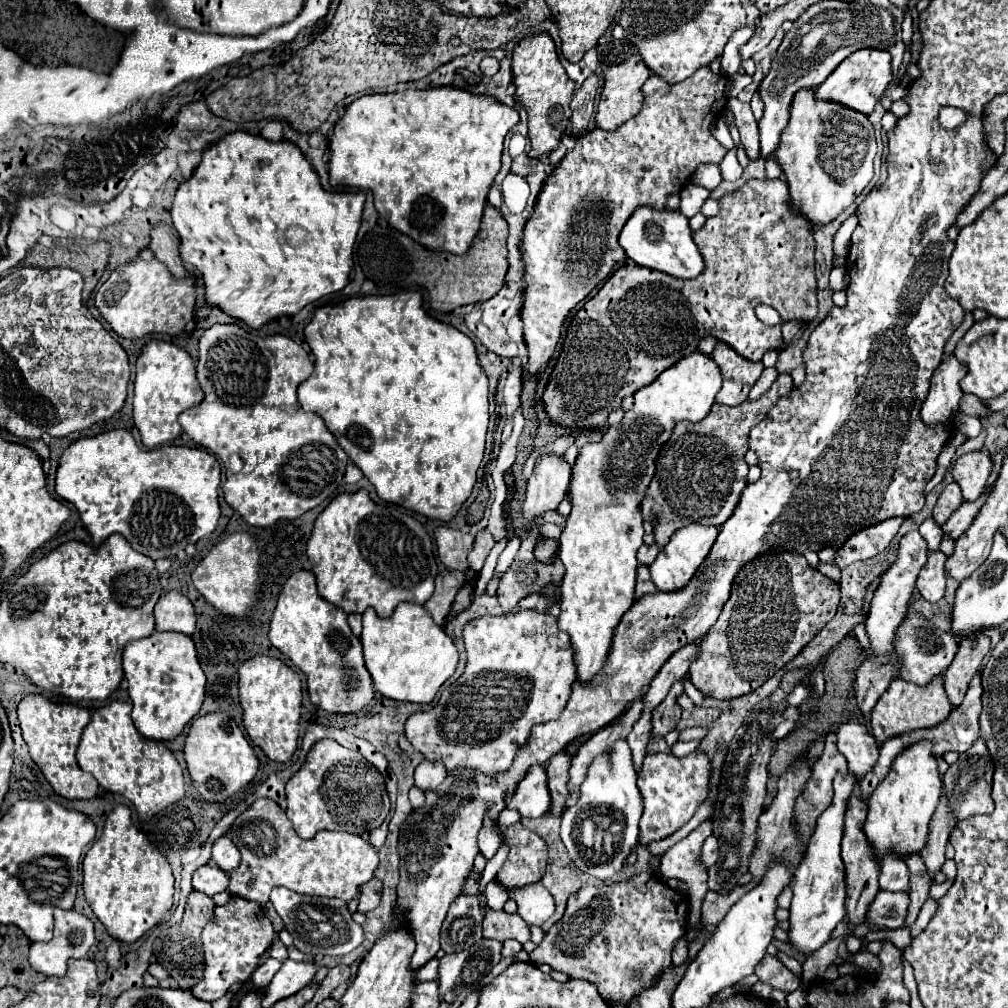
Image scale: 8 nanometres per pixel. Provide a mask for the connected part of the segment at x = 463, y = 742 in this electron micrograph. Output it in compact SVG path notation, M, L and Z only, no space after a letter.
M517 610L503 616L487 614L471 620L463 628L463 642L467 648L467 664L465 672L453 684L455 690L433 708L411 714L405 722L405 736L417 752L427 760L443 762L449 772L469 768L487 776L497 776L509 770L519 748L527 744L533 724L555 720L563 712L571 686L577 680L571 642L569 636L557 628L555 616L537 610Z

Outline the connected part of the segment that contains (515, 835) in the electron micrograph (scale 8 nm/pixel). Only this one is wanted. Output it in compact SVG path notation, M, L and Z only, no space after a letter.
M521 822L507 828L507 842L511 846L511 852L497 872L495 880L505 888L539 882L547 866L545 842L535 832L525 830Z

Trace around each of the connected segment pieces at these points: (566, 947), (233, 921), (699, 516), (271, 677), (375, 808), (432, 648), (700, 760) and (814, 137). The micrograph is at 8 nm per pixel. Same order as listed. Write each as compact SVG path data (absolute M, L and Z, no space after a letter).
M639 874L629 882L613 886L589 886L569 898L563 918L551 926L539 948L535 948L529 958L537 966L549 964L559 972L569 974L571 978L595 982L595 986L601 986L601 994L605 994L611 1004L617 1004L619 1000L629 1002L629 998L633 998L641 986L649 986L649 982L653 982L653 978L657 978L657 974L661 974L661 970L671 964L673 944L679 936L685 934L687 912L689 898L683 892L669 888L653 874Z
M231 896L225 906L217 906L213 912L213 920L203 928L203 954L205 954L205 968L203 978L189 988L191 994L199 1000L213 1002L227 994L227 990L237 982L247 982L253 970L259 966L261 956L269 950L275 938L273 924L265 916L263 908L255 902L249 902L239 896Z
M779 374L779 378L773 382L773 386L759 400L755 400L755 402L747 400L733 408L715 404L701 422L679 422L673 428L671 438L659 450L659 456L655 460L655 476L651 478L645 498L641 500L641 514L643 514L643 518L647 518L653 524L655 542L661 548L667 546L671 534L681 526L687 526L693 522L721 526L733 514L733 510L737 508L737 502L741 498L741 492L747 486L747 464L745 464L743 456L747 452L749 430L767 416L767 412L777 404L777 400L781 396L789 396L791 390L793 390L791 376Z
M267 654L253 656L239 666L239 700L243 708L243 724L267 758L275 762L287 762L297 748L297 726L301 716L301 678L283 660Z
M319 740L305 764L287 782L287 818L301 838L313 838L319 830L365 834L383 824L389 814L385 780L361 754L333 740Z
M417 604L397 606L389 618L381 618L373 608L367 608L363 612L361 644L375 690L399 702L431 702L443 682L455 672L459 660L453 640L433 622L431 614Z
M691 752L683 758L673 754L647 754L637 778L637 786L645 802L639 826L639 842L647 844L653 840L663 840L679 830L697 812L697 806L707 798L707 780L709 758L703 752Z
M815 88L799 90L789 108L789 124L787 134L781 134L779 148L775 150L775 158L779 160L791 192L791 204L811 222L829 222L833 220L843 208L847 208L861 190L873 178L873 158L877 154L875 144L875 130L869 122L867 114L861 114L853 108L841 106L837 102L819 102L815 100Z

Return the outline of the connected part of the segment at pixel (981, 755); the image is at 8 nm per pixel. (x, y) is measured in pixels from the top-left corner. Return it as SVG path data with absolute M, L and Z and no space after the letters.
M979 738L965 754L959 756L957 762L949 766L949 770L943 774L943 794L949 800L953 814L959 820L965 820L973 814L991 814L993 812L993 800L991 800L991 782L993 782L993 760L989 756L989 750L985 742Z

